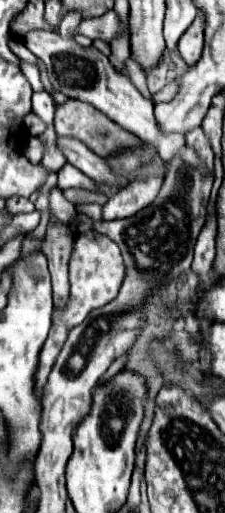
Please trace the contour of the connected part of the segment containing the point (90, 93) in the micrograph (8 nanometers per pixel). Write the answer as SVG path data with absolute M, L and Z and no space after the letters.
M46 30L30 32L24 38L24 46L46 64L50 84L58 92L66 94L68 98L92 104L96 110L104 112L112 122L120 124L124 130L132 132L140 140L152 144L164 162L182 158L186 166L194 170L200 168L200 156L190 146L186 146L184 136L176 132L164 132L154 118L154 104L136 90L136 86L130 82L126 74L116 72L108 62L108 56L98 52L94 46L82 48L74 40L64 40L58 36L58 32L46 32Z

